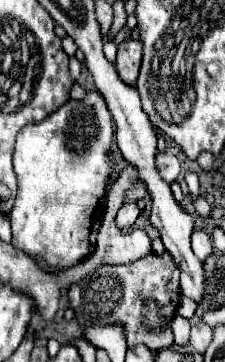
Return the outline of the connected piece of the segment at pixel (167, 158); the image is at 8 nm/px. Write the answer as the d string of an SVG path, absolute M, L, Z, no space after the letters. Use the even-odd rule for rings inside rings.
M159 153L157 155L157 169L165 177L167 183L175 183L181 173L181 161L173 153Z

